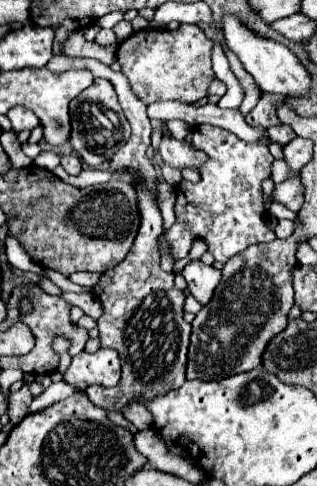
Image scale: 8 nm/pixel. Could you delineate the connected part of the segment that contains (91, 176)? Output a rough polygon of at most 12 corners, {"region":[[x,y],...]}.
{"region":[[61,166],[55,176],[63,182],[85,188],[111,180],[109,170],[85,168],[79,176],[69,176]]}

